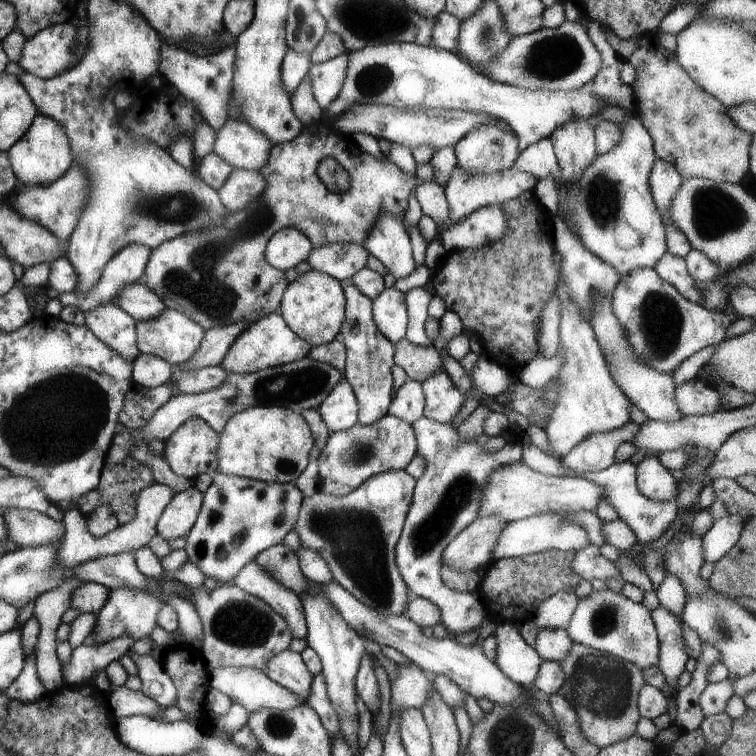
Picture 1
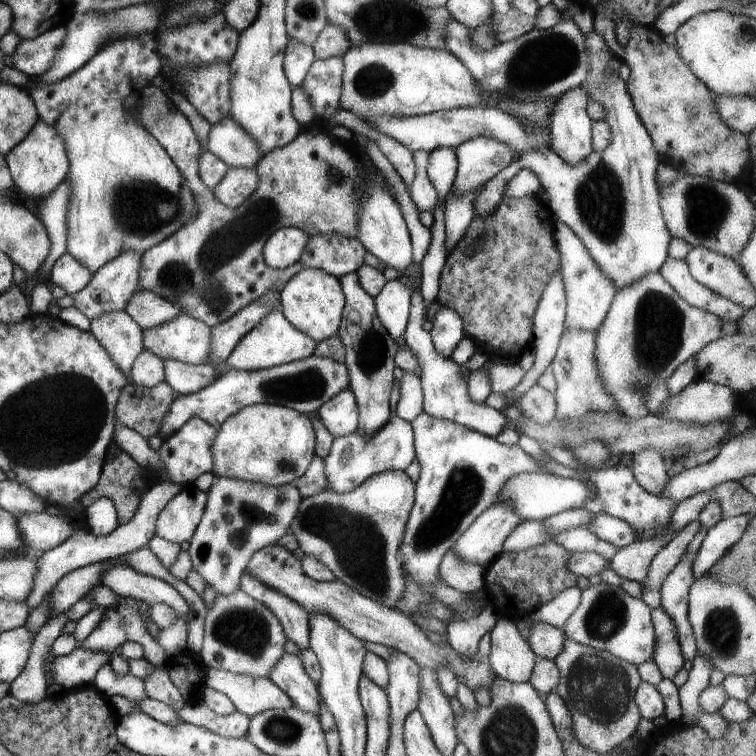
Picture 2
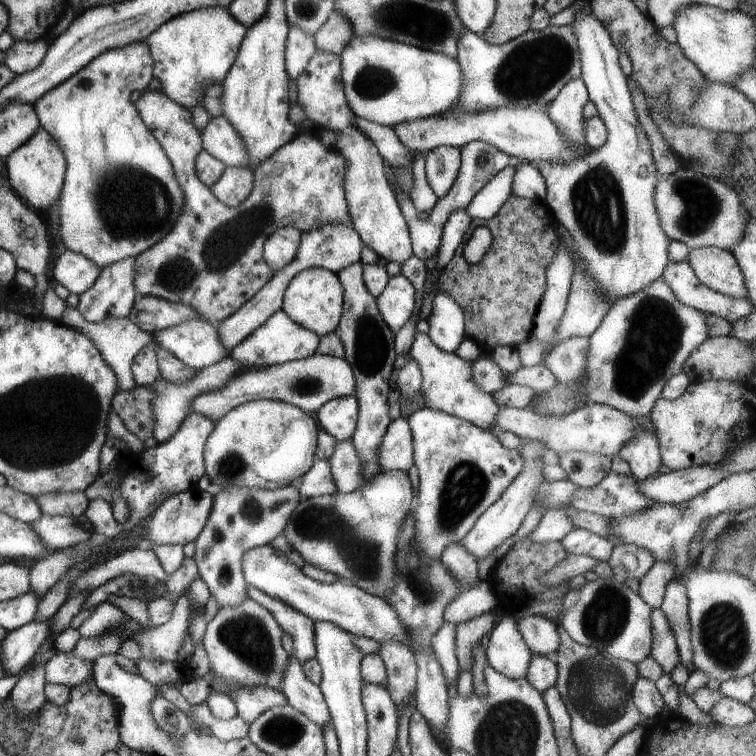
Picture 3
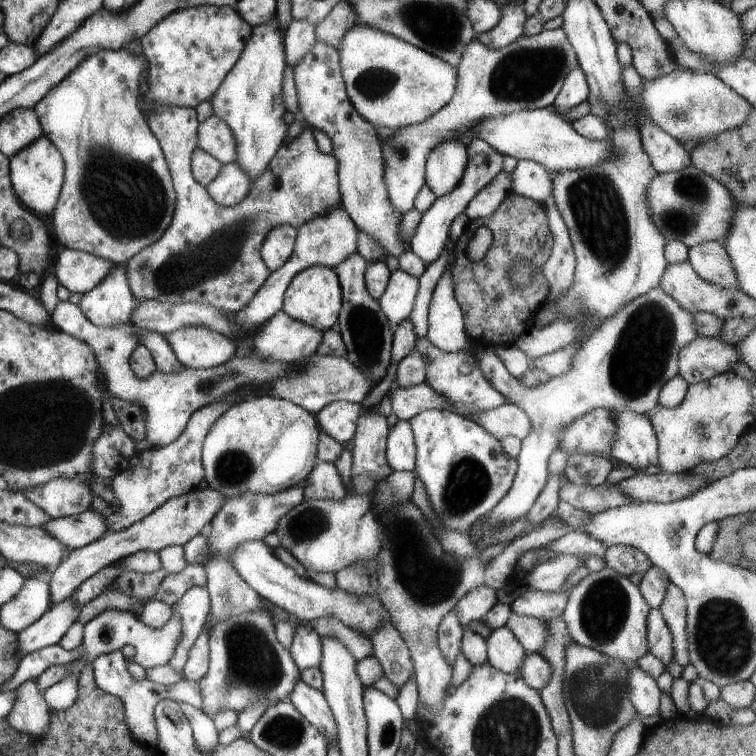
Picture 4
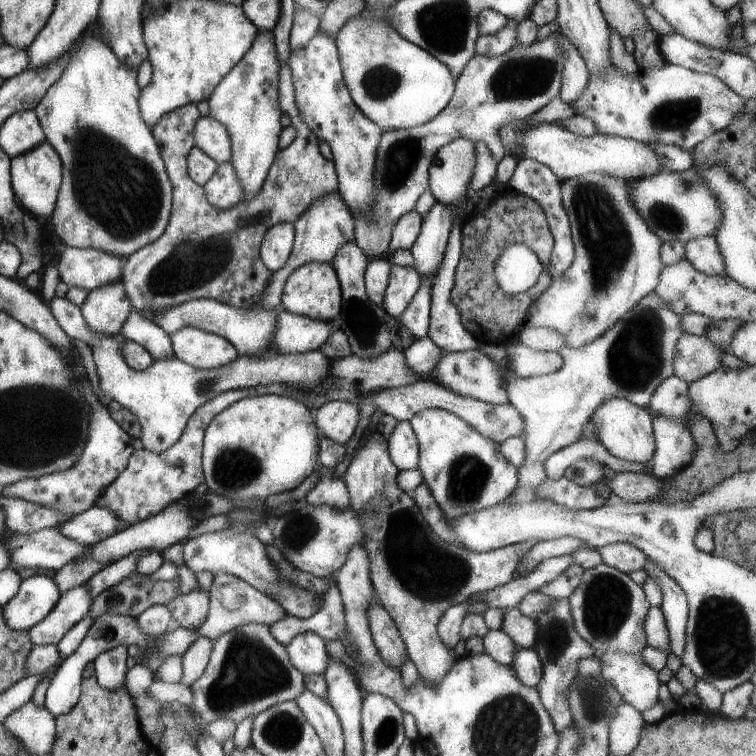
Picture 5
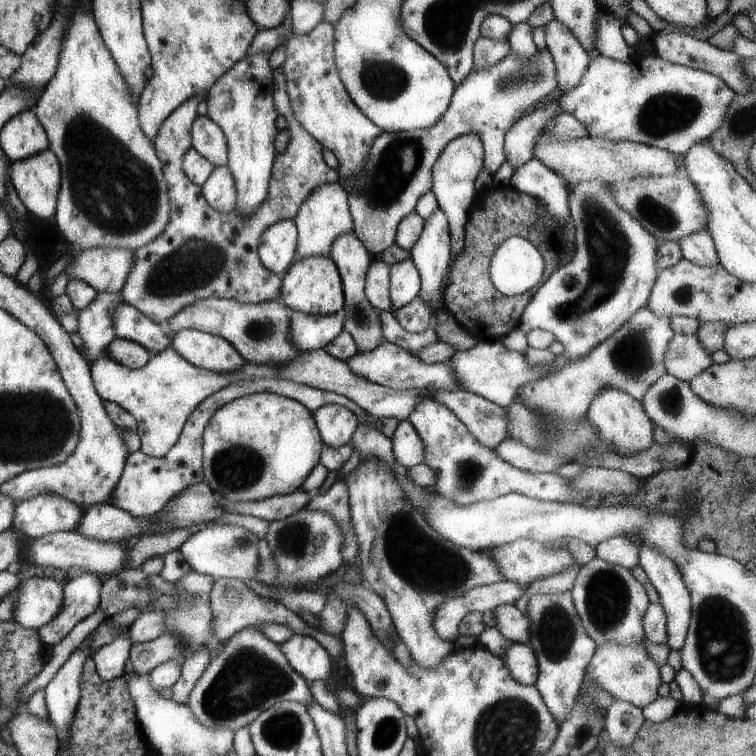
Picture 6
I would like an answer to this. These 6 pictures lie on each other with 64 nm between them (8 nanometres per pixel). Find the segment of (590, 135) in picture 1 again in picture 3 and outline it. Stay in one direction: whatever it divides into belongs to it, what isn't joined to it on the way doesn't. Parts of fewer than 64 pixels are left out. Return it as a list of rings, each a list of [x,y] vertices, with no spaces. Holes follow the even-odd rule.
[[[571,78],[559,90],[559,94],[544,107],[551,122],[569,142],[585,144],[585,136],[583,136],[585,118],[582,110],[587,101],[589,97],[583,81],[580,78]]]

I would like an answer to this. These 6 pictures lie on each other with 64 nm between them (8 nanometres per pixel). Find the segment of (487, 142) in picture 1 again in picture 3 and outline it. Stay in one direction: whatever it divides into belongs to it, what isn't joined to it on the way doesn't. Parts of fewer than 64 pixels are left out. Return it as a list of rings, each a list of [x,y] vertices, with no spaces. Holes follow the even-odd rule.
[[[477,140],[460,146],[459,154],[461,155],[461,164],[459,166],[459,172],[457,172],[457,178],[453,181],[447,194],[445,194],[443,198],[438,198],[437,202],[435,202],[435,206],[427,212],[427,218],[425,218],[425,220],[417,218],[418,211],[413,206],[407,194],[393,192],[393,190],[395,190],[395,188],[393,188],[393,182],[391,182],[391,178],[393,178],[393,167],[387,161],[383,162],[383,172],[385,172],[385,176],[387,177],[389,188],[391,188],[391,192],[399,205],[399,210],[401,210],[403,218],[407,223],[408,234],[412,246],[412,255],[421,258],[423,261],[429,260],[431,256],[437,254],[439,242],[441,242],[443,224],[444,222],[447,222],[447,218],[449,218],[451,212],[455,212],[457,208],[465,208],[477,190],[483,188],[493,176],[501,169],[504,169],[507,166],[507,160],[509,160],[509,156],[503,154],[501,150],[497,150],[495,146]]]

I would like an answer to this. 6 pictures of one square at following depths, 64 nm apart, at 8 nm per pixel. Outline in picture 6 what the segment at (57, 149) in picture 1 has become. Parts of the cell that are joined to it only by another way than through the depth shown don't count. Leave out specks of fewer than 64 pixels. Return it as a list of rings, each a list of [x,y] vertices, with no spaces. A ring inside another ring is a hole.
[[[45,148],[41,152],[10,164],[9,180],[19,200],[37,218],[49,218],[54,212],[60,186],[59,160]]]

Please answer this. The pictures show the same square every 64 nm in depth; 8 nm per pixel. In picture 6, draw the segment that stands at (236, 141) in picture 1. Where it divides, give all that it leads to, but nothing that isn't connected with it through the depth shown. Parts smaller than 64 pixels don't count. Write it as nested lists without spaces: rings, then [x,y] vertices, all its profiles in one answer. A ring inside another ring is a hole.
[[[207,115],[195,116],[191,128],[191,147],[201,156],[205,156],[213,166],[227,164],[227,142],[221,128]]]

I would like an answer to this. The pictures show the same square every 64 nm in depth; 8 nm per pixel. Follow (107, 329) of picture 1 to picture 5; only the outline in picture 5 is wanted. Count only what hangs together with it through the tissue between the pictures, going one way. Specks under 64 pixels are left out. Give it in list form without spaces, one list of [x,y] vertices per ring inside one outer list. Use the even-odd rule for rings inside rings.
[[[57,297],[51,298],[47,304],[53,320],[57,321],[57,324],[61,327],[61,330],[67,334],[71,340],[80,340],[85,342],[91,350],[92,359],[95,365],[97,373],[97,380],[99,380],[99,388],[101,392],[107,396],[111,401],[117,402],[123,408],[129,410],[129,412],[137,416],[138,423],[140,424],[141,434],[139,434],[139,440],[143,444],[143,449],[147,452],[153,452],[159,454],[163,450],[167,450],[171,444],[173,444],[185,428],[185,423],[193,411],[201,404],[209,402],[211,398],[215,398],[219,392],[225,392],[226,390],[233,390],[236,388],[249,388],[257,386],[257,384],[294,384],[295,386],[309,386],[309,384],[317,384],[321,380],[327,380],[327,372],[329,372],[329,364],[331,360],[325,358],[318,350],[313,352],[304,352],[301,354],[285,354],[285,356],[276,355],[271,351],[263,352],[263,354],[257,354],[257,356],[237,356],[233,362],[229,364],[223,364],[214,369],[196,369],[189,364],[181,362],[177,357],[163,358],[163,360],[154,360],[153,364],[149,364],[149,368],[145,368],[143,372],[139,372],[129,368],[125,364],[125,360],[121,358],[119,350],[121,350],[121,344],[123,344],[123,336],[117,334],[116,336],[95,336],[83,322],[83,316],[78,306],[71,304],[67,299],[60,299]]]

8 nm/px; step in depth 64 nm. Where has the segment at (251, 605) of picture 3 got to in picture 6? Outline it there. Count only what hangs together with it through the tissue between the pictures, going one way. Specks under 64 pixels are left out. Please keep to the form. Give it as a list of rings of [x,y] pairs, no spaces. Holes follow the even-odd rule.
[[[248,625],[226,639],[223,648],[219,648],[217,656],[210,659],[191,687],[185,703],[203,728],[227,728],[234,732],[248,726],[255,716],[273,704],[295,701],[305,707],[311,698],[308,682],[289,666],[279,645]]]

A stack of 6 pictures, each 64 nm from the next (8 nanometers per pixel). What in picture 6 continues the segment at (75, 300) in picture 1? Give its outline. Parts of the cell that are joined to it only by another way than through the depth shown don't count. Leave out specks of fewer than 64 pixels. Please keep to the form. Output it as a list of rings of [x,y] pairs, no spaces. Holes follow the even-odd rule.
[[[97,292],[97,296],[77,313],[81,354],[87,362],[92,363],[115,338],[111,316],[119,304],[123,304],[120,292]]]

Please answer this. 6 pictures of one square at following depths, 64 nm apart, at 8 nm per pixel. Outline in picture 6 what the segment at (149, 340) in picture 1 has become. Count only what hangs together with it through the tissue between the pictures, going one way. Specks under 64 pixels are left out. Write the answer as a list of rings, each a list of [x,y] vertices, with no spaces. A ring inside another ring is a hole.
[[[181,329],[170,337],[170,347],[191,366],[231,374],[243,366],[243,358],[224,338],[195,329]]]

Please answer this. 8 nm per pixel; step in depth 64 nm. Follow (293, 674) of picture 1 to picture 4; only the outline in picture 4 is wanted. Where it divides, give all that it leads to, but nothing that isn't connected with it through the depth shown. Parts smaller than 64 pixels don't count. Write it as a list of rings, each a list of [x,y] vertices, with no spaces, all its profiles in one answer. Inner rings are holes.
[[[297,678],[291,694],[287,694],[287,700],[325,738],[326,744],[337,742],[337,726],[333,720],[333,713],[329,710],[329,705],[321,691]]]

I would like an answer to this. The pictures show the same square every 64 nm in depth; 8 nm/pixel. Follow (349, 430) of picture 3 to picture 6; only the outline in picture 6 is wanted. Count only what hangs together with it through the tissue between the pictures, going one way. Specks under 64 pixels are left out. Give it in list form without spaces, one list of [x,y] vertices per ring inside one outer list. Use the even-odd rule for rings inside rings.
[[[323,404],[311,413],[322,444],[337,448],[351,442],[359,423],[351,410],[339,404]]]

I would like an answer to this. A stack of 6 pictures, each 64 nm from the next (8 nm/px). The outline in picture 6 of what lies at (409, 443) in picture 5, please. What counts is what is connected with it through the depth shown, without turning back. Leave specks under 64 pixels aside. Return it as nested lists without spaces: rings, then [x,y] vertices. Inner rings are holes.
[[[407,419],[398,421],[390,439],[391,452],[397,464],[409,469],[422,463],[423,443]]]

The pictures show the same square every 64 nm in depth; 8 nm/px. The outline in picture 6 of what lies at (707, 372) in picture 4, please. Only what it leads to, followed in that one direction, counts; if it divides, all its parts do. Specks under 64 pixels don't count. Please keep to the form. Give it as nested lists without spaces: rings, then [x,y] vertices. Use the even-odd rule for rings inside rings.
[[[674,334],[665,348],[665,373],[689,382],[698,372],[713,364],[711,352],[699,344],[695,335]]]

